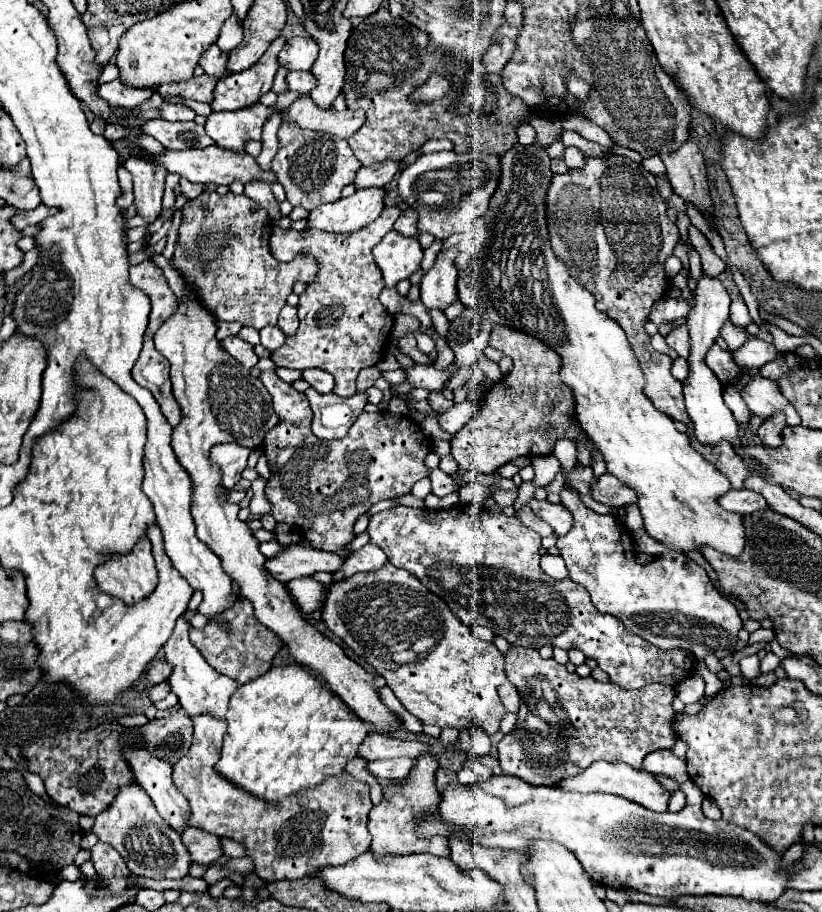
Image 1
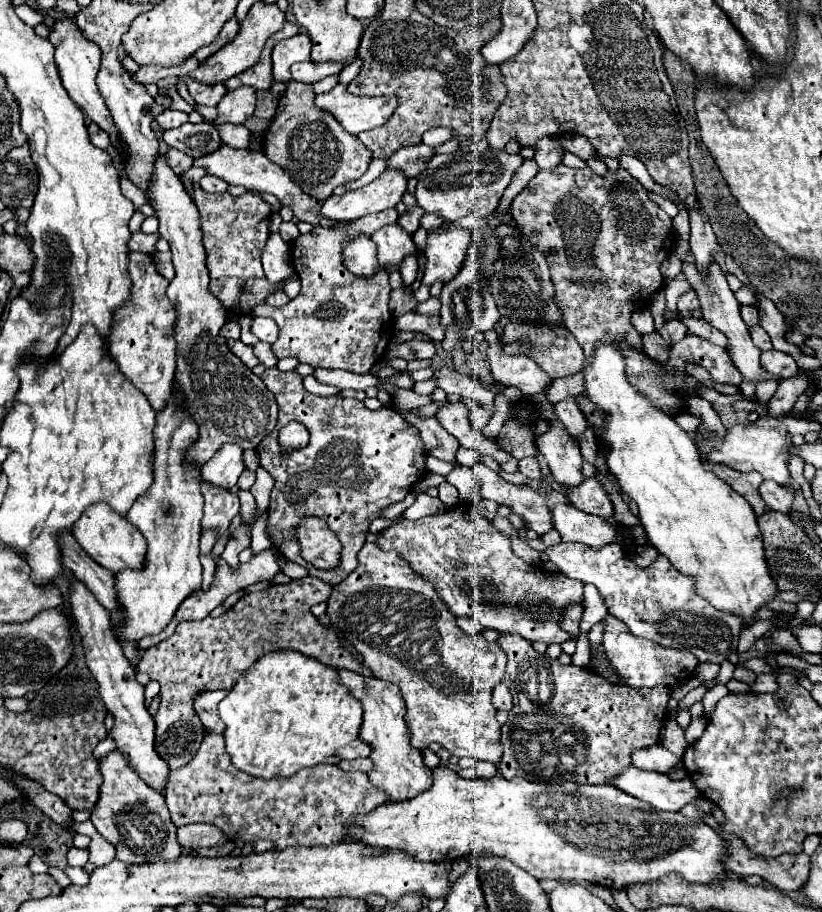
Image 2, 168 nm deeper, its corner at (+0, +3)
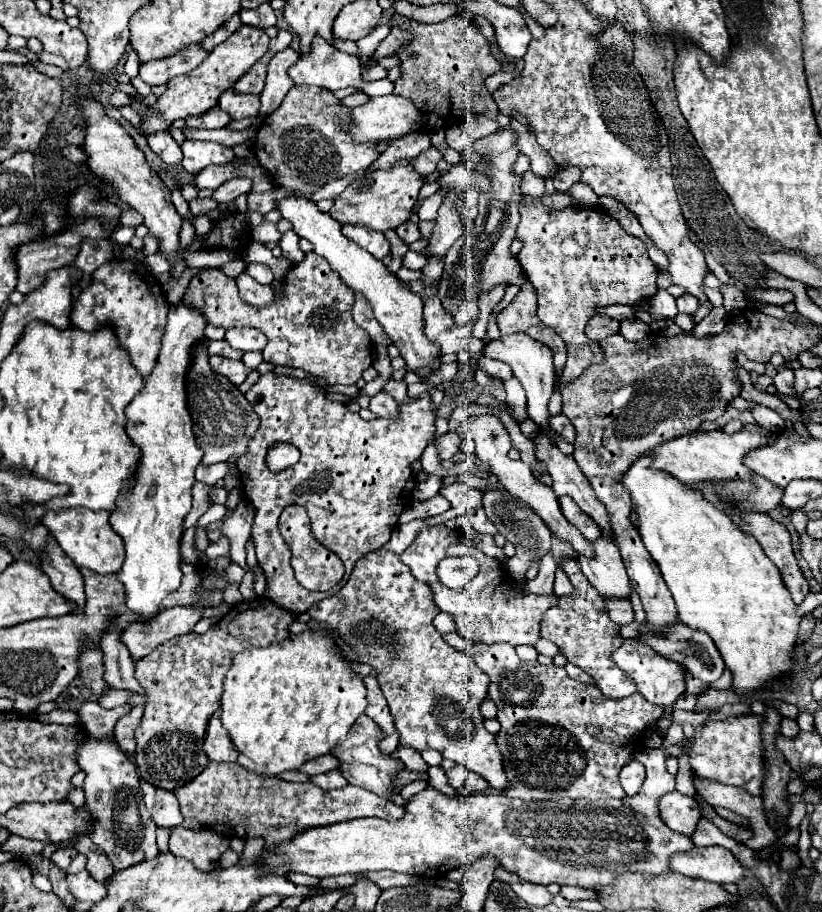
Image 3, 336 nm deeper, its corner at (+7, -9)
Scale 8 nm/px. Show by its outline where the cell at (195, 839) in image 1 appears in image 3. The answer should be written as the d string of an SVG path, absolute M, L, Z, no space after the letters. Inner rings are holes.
M173 826L169 830L169 850L175 856L193 862L193 866L201 872L215 870L219 856L229 848L227 838L211 828L189 830L183 826Z

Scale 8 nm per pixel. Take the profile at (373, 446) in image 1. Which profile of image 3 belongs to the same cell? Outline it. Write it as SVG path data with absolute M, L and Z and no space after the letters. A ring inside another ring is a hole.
M263 374L247 392L245 398L251 402L253 410L259 414L259 428L255 436L247 444L247 452L239 456L237 470L241 478L241 492L255 508L253 516L253 542L257 552L257 562L265 570L267 588L263 592L265 598L275 602L287 612L301 614L317 600L333 596L349 578L355 562L363 558L369 552L379 550L383 544L389 542L391 532L395 530L399 522L399 514L411 504L411 490L415 488L415 476L411 470L411 464L421 458L427 444L435 438L435 404L429 396L401 402L399 404L399 416L395 418L375 418L371 422L363 420L359 414L351 412L345 404L333 402L327 398L325 392L309 384L307 380L299 380L285 374ZM279 442L289 442L299 448L301 458L295 466L289 466L281 472L271 472L267 468L267 450ZM285 506L303 506L307 510L307 516L311 520L311 534L313 538L323 544L327 550L335 552L343 564L345 564L345 578L337 588L329 592L309 592L301 588L301 584L295 580L293 568L291 568L291 550L289 544L283 540L279 532L279 514Z

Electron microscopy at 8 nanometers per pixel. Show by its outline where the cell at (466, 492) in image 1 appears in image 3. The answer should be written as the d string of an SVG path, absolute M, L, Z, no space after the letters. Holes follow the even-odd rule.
M489 490L483 496L483 510L487 514L487 518L497 526L497 530L505 536L507 542L511 542L515 546L515 556L507 560L505 568L509 572L509 576L513 576L513 580L517 582L525 582L525 572L527 568L535 562L541 560L549 550L551 550L551 532L545 526L545 522L527 506L521 504L521 500L515 500L509 494L503 494L501 490Z

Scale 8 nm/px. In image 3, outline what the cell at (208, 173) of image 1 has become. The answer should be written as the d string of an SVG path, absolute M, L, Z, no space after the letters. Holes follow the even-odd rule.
M291 196L281 200L277 210L283 214L285 220L293 224L293 230L297 232L299 238L307 238L315 246L315 254L323 256L351 290L367 296L377 322L399 348L401 358L407 362L409 370L413 372L429 370L433 374L441 368L441 350L423 332L423 304L419 296L413 296L413 292L409 292L409 288L405 288L405 284L395 274L387 272L383 262L371 258L369 252L365 252L351 240L345 240L345 236L341 234L341 224L333 220L327 212L319 212L317 204L305 198Z

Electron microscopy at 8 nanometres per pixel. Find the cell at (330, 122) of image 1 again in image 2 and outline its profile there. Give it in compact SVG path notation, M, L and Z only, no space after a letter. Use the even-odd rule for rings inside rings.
M338 84L334 90L318 94L314 104L316 108L332 114L348 134L356 136L384 124L396 108L396 98L354 96L342 84Z

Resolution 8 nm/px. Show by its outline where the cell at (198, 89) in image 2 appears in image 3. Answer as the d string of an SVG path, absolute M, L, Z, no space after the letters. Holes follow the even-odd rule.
M219 106L211 108L209 112L205 112L205 116L195 116L187 122L189 128L225 128L227 124L231 124L231 116L227 112L223 112Z

